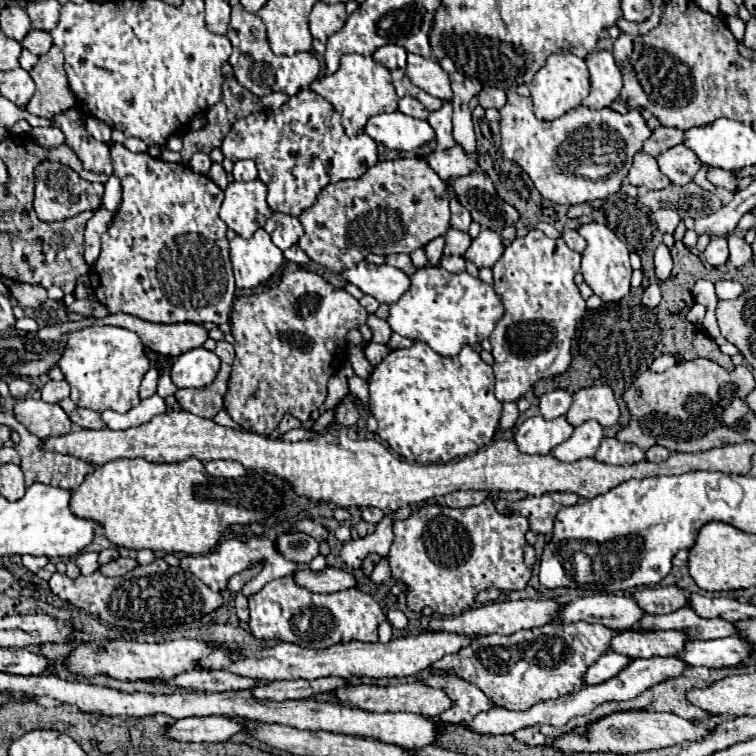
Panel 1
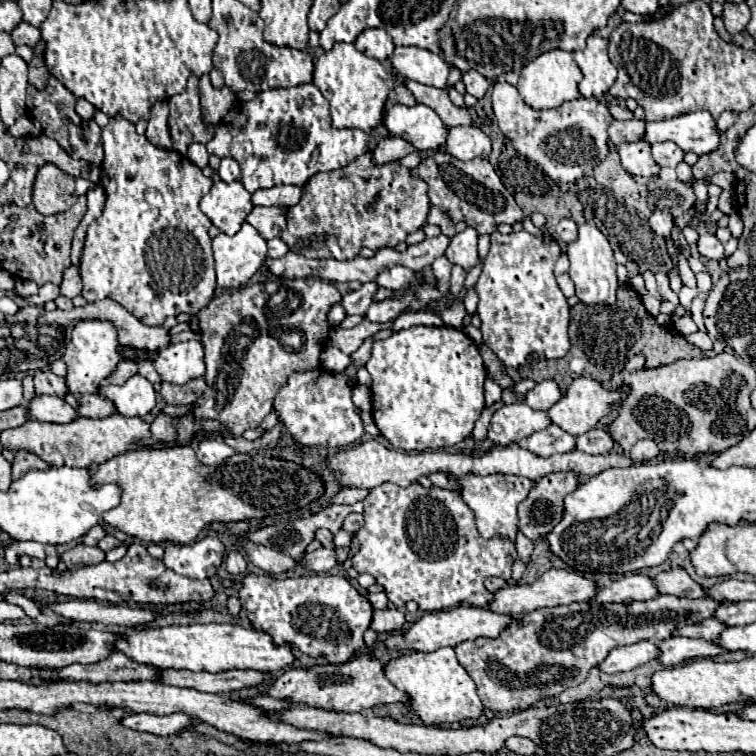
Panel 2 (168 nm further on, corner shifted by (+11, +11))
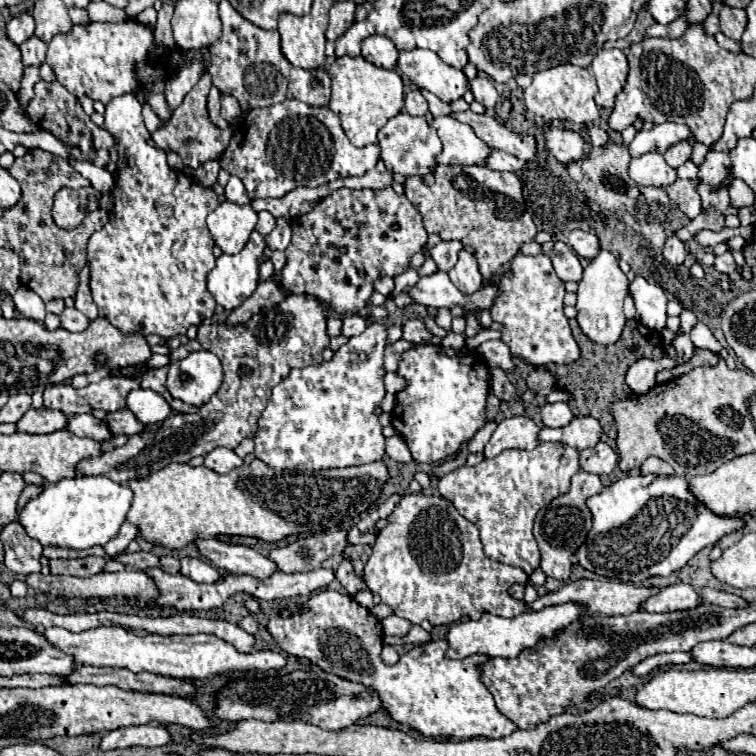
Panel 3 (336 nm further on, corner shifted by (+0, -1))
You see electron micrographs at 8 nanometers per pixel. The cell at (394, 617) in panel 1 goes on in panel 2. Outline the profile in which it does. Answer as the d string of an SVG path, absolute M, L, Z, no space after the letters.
M388 606L388 608L384 608L384 610L374 610L374 618L372 618L372 624L370 624L370 626L372 626L376 632L388 634L388 632L400 630L404 622L406 622L404 614L402 614L398 608Z

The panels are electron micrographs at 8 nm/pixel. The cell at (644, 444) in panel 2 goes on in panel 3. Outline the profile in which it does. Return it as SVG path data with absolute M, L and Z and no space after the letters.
M647 458L643 462L643 466L641 466L641 474L657 474L657 476L665 474L665 476L673 476L675 470L667 462L663 462L659 458Z

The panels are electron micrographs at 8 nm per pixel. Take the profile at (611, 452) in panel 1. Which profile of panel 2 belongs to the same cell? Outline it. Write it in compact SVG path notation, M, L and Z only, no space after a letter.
M592 428L586 434L578 436L576 448L586 454L608 454L614 448L614 440L602 428Z

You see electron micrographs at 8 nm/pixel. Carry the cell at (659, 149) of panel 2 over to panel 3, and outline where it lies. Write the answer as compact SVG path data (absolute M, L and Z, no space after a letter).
M681 140L681 142L675 142L673 146L667 148L667 152L663 154L663 158L667 160L669 166L673 168L679 168L681 164L685 164L689 158L691 158L691 144L687 140Z

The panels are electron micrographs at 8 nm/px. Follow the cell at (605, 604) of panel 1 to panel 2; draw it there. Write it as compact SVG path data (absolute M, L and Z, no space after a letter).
M630 574L618 582L612 582L608 586L600 586L590 602L592 604L594 602L596 604L612 604L612 602L630 604L636 600L652 600L656 596L658 596L656 588L648 576Z

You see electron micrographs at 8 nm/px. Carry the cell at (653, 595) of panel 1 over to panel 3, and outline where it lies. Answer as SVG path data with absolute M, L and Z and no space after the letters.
M703 588L703 600L707 600L707 604L717 604L723 608L745 608L749 606L749 602L745 602L741 596L735 594L727 594L721 590L713 590L713 588Z

